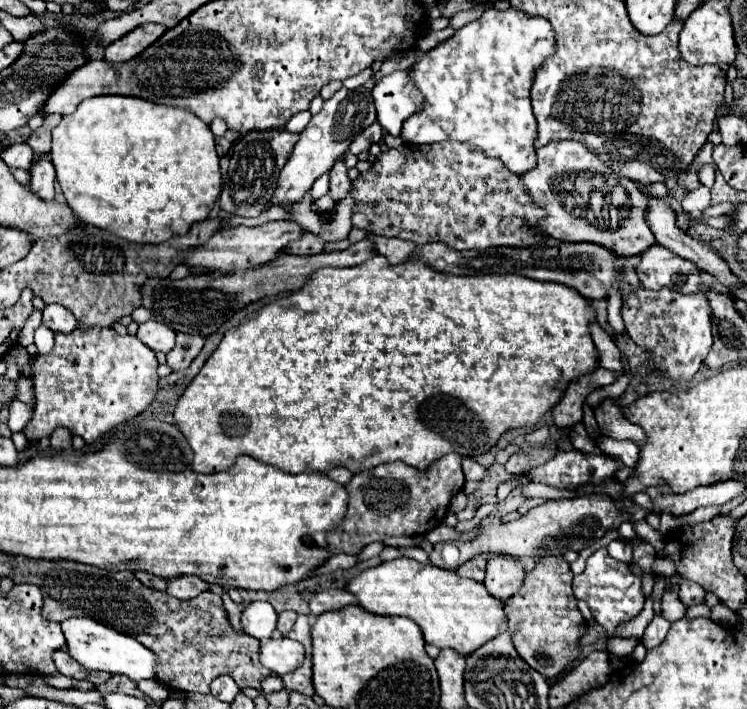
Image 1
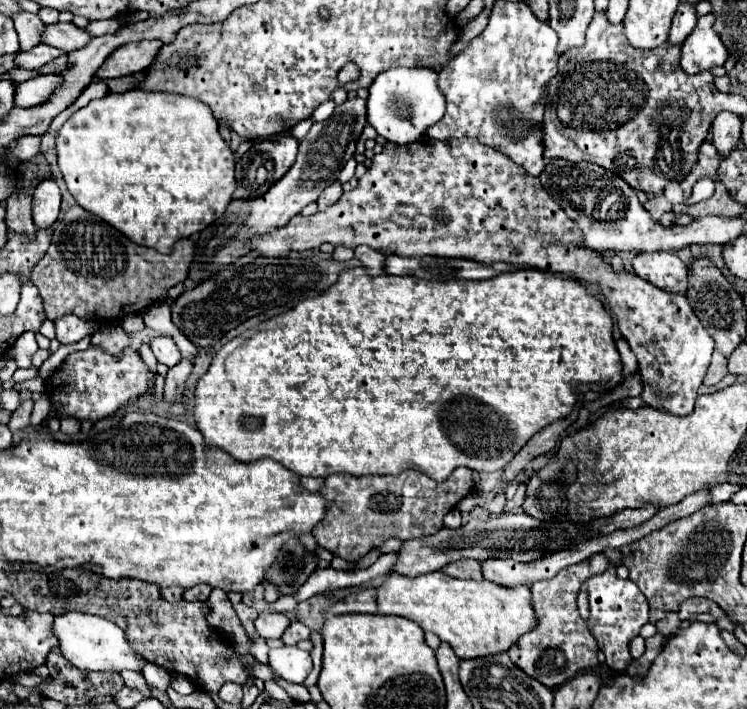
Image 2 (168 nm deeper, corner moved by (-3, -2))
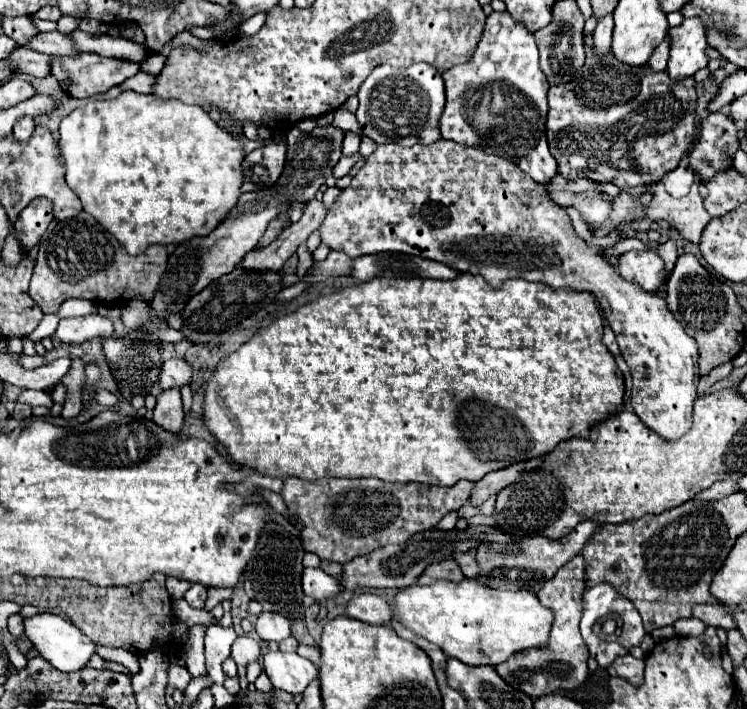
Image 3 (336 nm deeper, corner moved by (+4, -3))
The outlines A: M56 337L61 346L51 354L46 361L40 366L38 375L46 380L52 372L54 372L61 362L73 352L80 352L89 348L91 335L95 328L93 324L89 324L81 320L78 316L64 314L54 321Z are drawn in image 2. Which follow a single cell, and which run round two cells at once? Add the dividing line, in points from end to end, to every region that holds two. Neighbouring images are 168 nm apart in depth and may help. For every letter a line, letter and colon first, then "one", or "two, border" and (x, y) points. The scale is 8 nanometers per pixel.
A: two, border (90, 335), (85, 335), (77, 341), (62, 344)

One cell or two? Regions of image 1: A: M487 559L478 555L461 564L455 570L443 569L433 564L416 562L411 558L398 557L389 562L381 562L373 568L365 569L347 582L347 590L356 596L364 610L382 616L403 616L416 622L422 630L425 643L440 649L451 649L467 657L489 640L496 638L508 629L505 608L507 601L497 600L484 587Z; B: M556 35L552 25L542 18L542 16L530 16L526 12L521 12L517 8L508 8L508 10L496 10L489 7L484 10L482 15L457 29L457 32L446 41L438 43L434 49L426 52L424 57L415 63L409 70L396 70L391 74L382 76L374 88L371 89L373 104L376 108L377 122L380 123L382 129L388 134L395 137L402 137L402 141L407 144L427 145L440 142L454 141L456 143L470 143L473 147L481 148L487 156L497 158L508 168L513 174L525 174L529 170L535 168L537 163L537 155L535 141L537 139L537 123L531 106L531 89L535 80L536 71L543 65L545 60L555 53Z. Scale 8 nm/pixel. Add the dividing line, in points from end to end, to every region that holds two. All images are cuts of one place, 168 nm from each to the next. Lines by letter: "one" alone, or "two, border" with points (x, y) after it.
A: two, border (455, 570), (462, 577), (474, 579), (482, 583)
B: two, border (409, 70), (408, 76), (423, 96), (424, 105), (402, 124), (401, 136)

